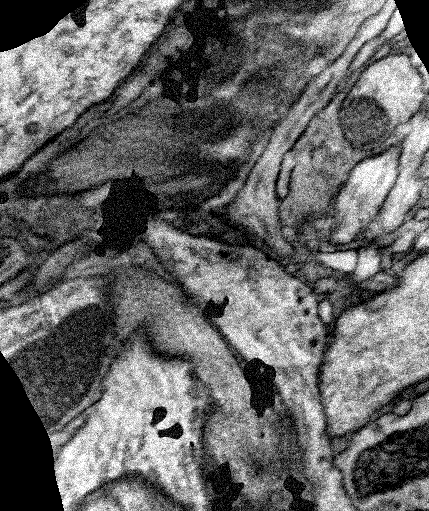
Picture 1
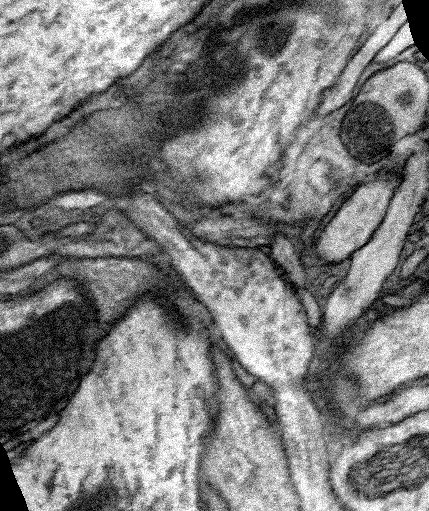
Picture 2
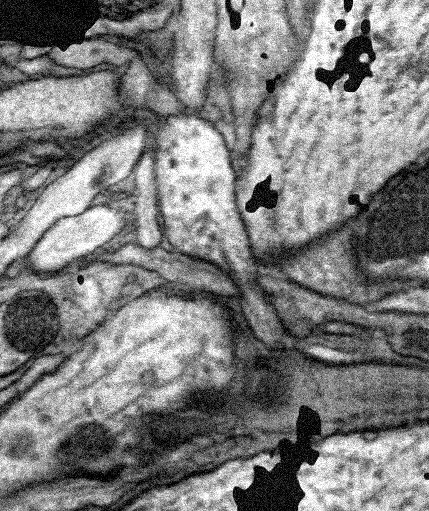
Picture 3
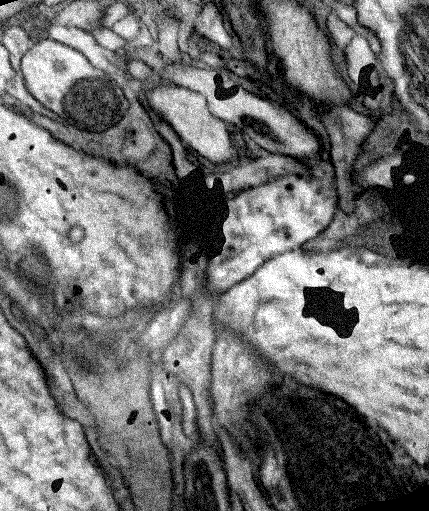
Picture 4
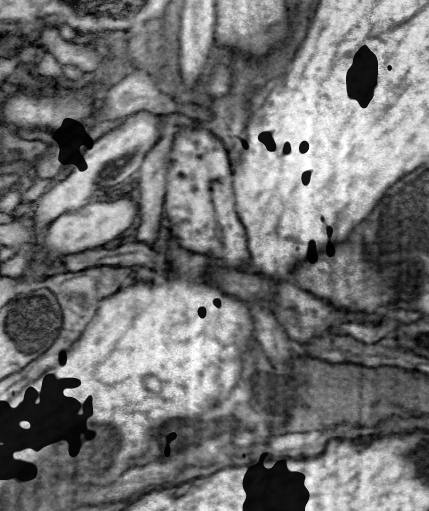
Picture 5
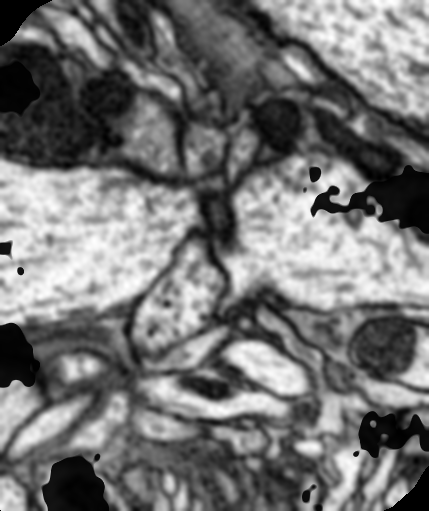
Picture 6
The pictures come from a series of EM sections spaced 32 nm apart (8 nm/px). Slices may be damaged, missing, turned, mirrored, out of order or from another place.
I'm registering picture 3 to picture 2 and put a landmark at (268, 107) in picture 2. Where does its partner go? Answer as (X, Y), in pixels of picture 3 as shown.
(114, 377)

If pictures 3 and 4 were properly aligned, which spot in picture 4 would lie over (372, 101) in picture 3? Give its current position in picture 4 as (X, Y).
(411, 355)

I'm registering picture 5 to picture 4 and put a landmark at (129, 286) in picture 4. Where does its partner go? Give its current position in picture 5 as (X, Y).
(216, 346)

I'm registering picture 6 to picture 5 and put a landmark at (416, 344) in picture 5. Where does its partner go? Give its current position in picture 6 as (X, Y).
(148, 46)

